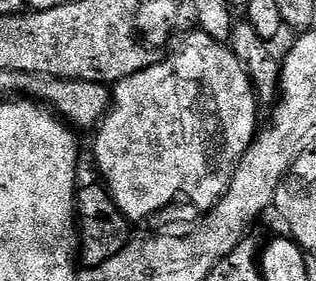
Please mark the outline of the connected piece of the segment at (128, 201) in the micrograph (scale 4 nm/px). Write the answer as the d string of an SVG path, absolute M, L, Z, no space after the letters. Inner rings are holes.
M202 32L188 33L183 40L157 64L114 83L113 101L94 131L95 162L103 173L102 181L128 220L147 218L179 197L188 198L199 212L210 210L229 188L240 160L255 140L255 87L230 45Z

